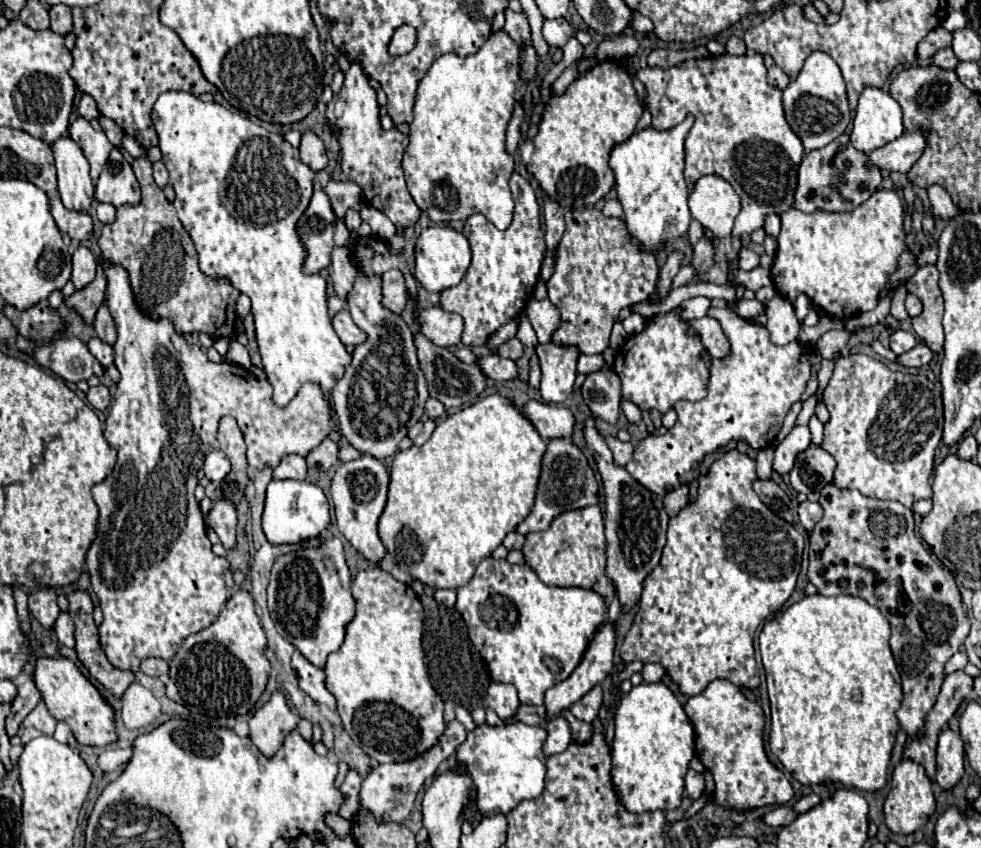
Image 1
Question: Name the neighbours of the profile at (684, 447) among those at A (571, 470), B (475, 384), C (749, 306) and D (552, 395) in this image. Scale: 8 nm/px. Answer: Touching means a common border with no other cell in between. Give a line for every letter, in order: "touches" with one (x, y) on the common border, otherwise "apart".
A: apart
B: apart
C: touches (739, 315)
D: apart

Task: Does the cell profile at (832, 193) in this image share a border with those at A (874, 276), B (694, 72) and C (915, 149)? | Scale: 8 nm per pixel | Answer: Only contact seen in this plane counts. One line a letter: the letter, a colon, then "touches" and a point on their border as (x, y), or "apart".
A: touches (836, 211)
B: touches (796, 179)
C: touches (871, 167)

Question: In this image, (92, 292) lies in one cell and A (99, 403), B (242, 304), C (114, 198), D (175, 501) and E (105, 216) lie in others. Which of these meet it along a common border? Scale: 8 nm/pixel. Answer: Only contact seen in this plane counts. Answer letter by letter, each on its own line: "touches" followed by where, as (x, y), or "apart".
A: apart
B: apart
C: apart
D: touches (105, 278)
E: apart

